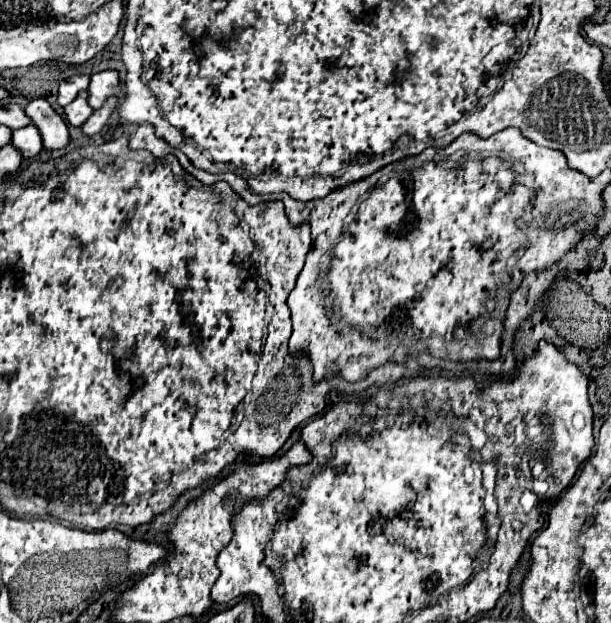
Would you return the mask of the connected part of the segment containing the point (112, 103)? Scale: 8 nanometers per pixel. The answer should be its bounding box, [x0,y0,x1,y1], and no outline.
[82,98,118,136]

